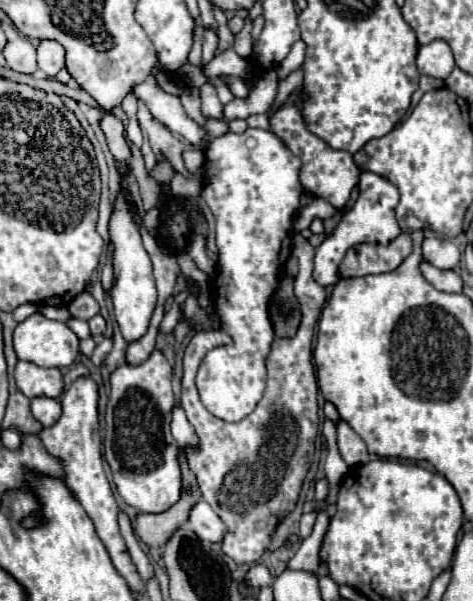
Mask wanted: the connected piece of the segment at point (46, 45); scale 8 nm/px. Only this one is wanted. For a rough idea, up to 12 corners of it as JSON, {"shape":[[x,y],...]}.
{"shape":[[54,40],[38,46],[38,66],[48,76],[64,68],[64,46]]}

